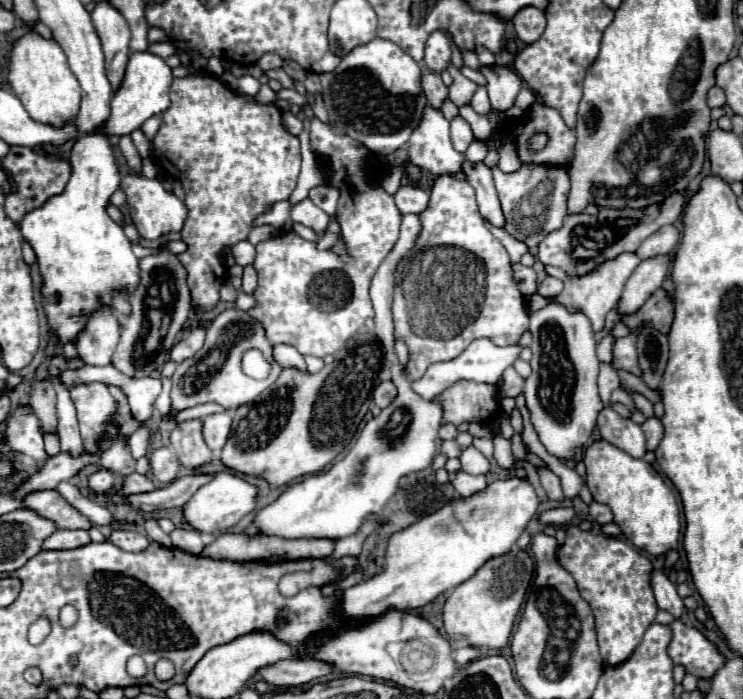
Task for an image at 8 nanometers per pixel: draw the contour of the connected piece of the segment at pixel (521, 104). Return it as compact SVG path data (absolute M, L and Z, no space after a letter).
M524 86L520 92L518 92L518 96L516 96L516 100L514 100L514 104L518 106L518 108L522 108L522 110L526 110L528 106L532 106L534 104L534 92L528 88L528 86Z

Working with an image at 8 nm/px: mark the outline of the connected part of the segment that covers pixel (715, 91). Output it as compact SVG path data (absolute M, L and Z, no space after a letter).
M714 86L710 92L708 92L708 106L710 108L716 108L716 106L724 106L726 104L726 94L722 88Z

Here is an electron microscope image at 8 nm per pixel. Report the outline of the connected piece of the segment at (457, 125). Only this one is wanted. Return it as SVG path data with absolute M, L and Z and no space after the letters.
M462 116L454 118L450 122L450 132L452 132L452 142L454 142L454 148L460 150L460 152L466 152L466 148L470 146L470 142L474 140L474 134L470 130L470 124L466 120L462 120Z

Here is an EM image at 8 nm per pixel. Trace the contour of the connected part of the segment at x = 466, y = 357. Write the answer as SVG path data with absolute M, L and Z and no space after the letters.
M526 332L518 344L514 346L506 346L506 348L500 348L500 346L494 346L488 338L480 338L476 342L472 342L460 356L448 360L448 362L436 362L432 364L426 374L412 382L414 390L424 398L424 400L434 400L436 396L440 396L444 390L448 390L452 384L460 382L460 380L472 380L472 382L480 382L480 384L496 384L498 378L502 376L502 372L514 364L514 360L520 356L520 350L530 346L532 344L532 334Z

